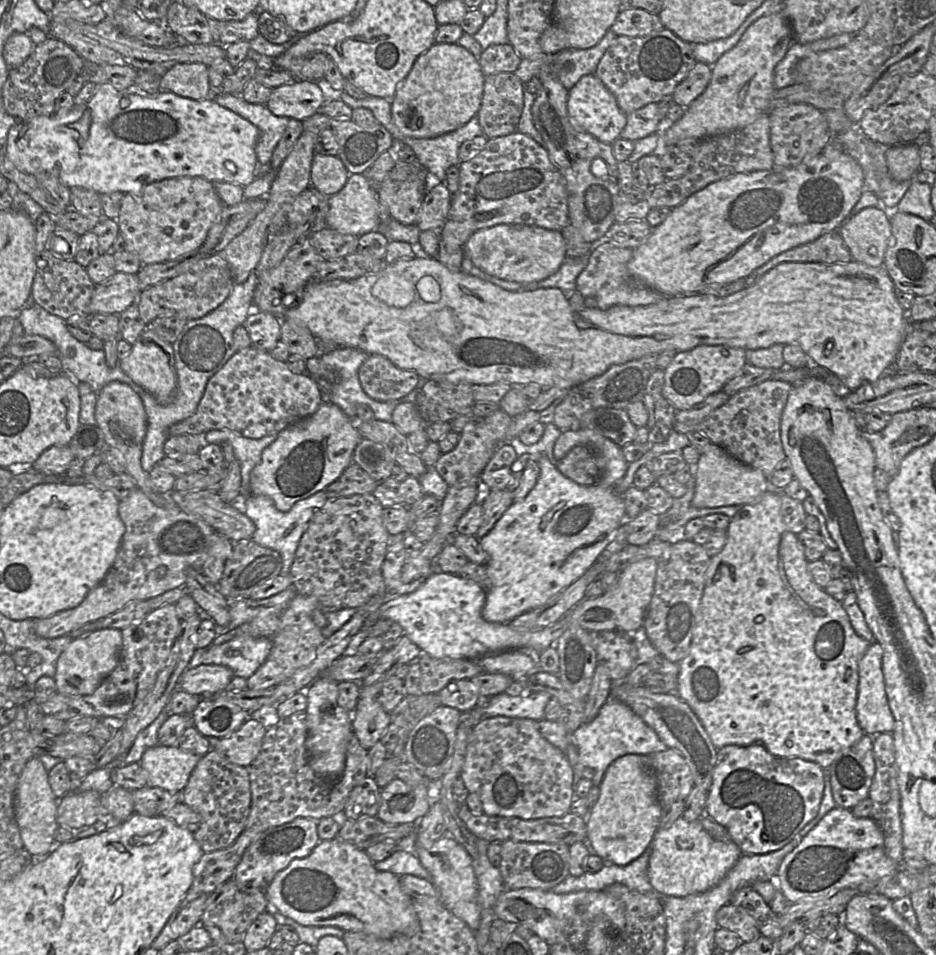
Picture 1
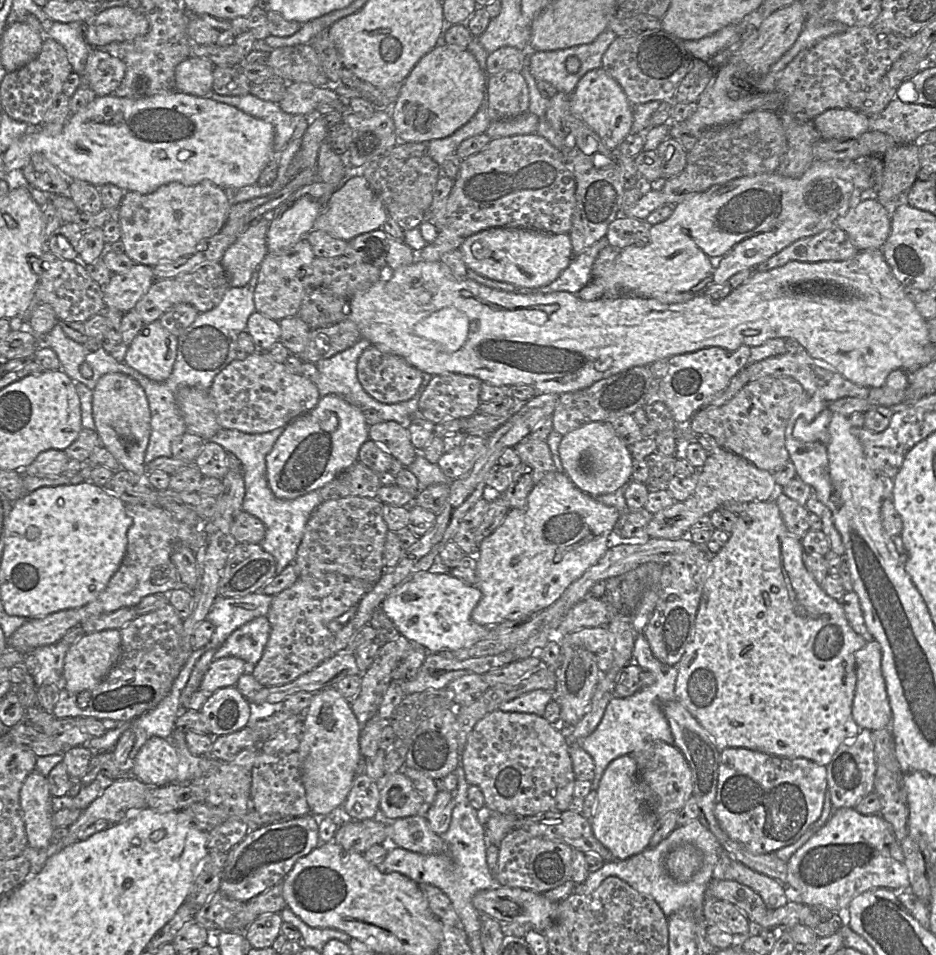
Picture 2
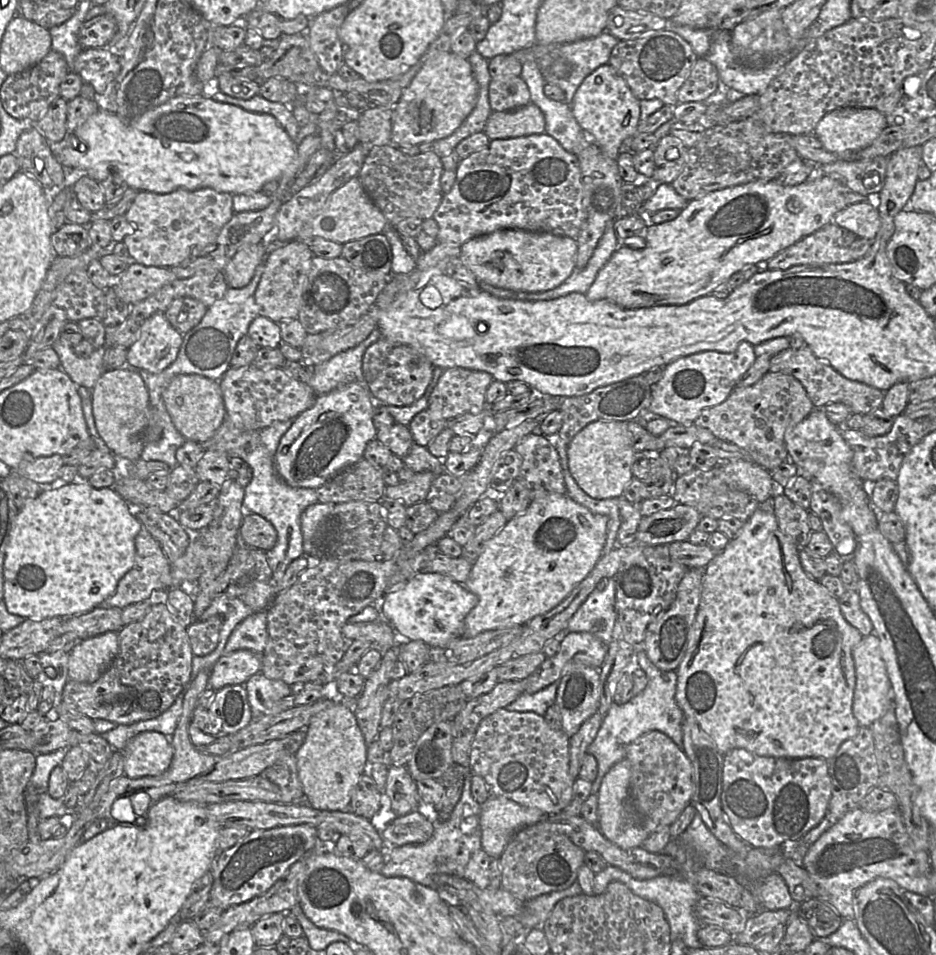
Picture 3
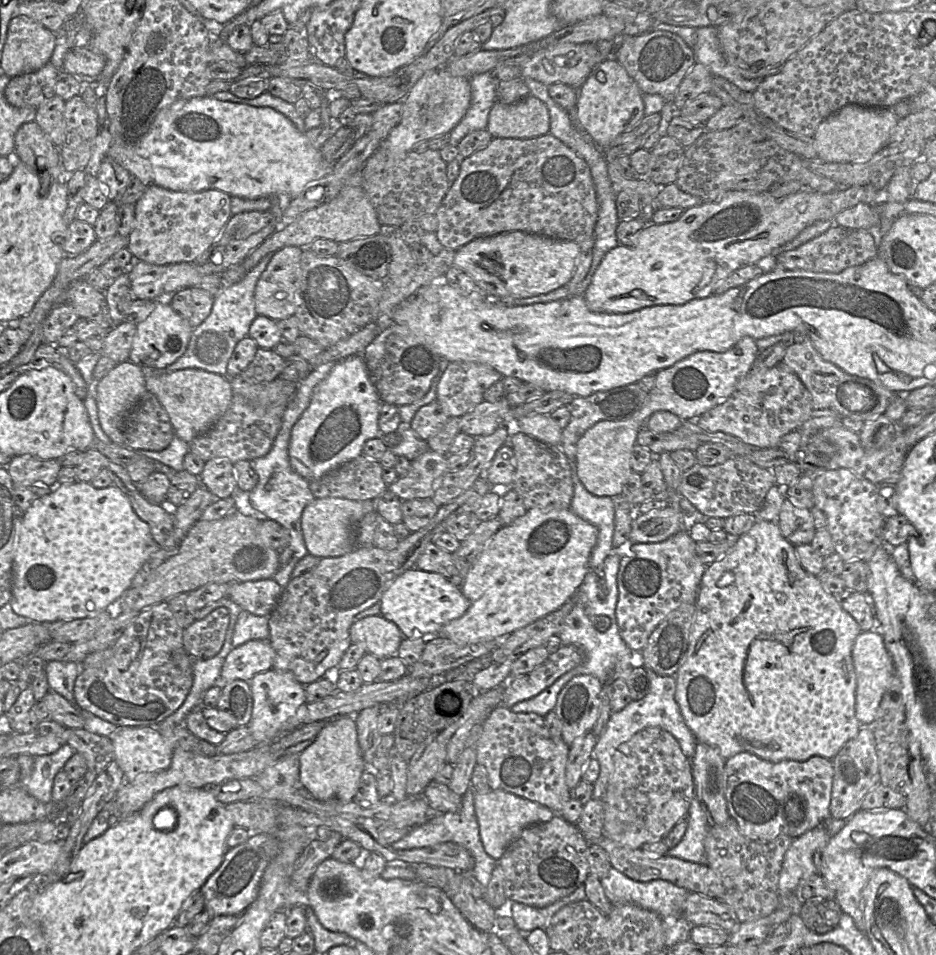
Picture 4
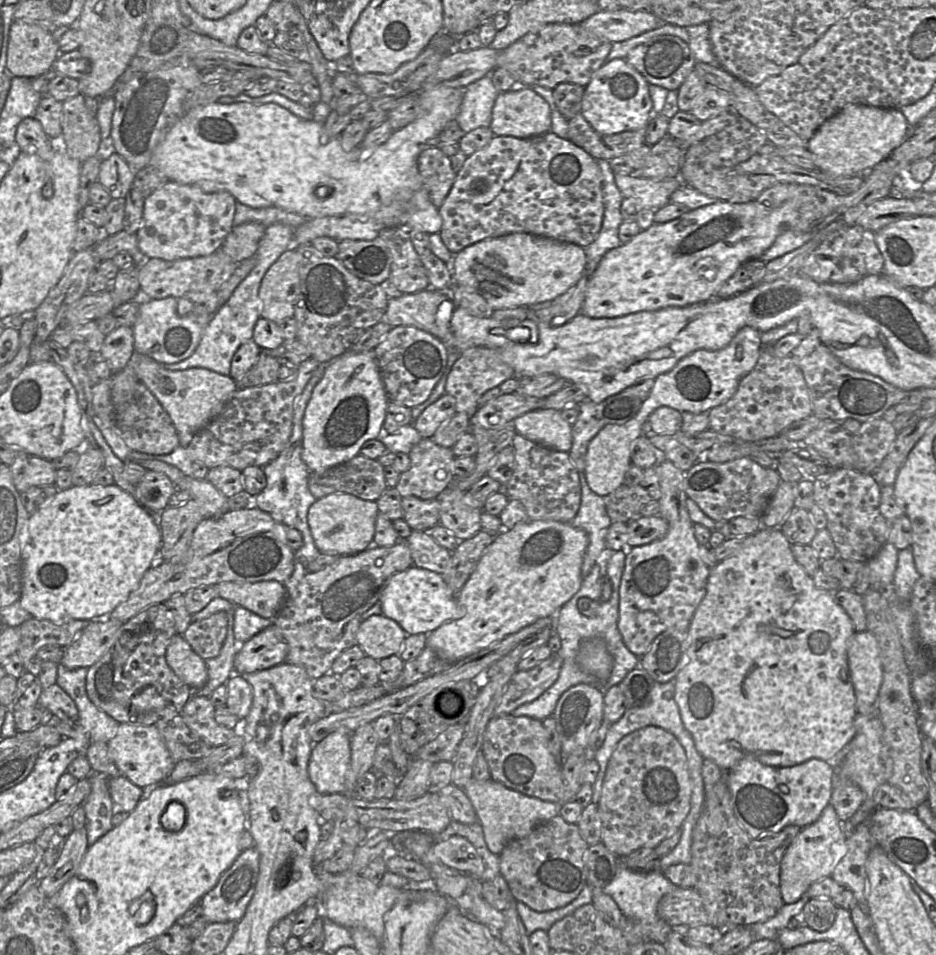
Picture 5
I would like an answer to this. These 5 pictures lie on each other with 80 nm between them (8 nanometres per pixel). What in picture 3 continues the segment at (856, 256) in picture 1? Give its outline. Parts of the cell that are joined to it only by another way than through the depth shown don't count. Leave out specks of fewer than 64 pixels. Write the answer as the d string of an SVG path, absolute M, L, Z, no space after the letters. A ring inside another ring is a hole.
M876 200L847 205L834 216L832 223L873 241L881 226Z

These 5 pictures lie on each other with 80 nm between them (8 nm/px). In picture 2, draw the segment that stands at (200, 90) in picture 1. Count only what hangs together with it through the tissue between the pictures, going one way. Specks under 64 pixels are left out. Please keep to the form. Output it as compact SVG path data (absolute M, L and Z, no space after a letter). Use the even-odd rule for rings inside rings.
M190 57L175 68L176 90L188 95L206 97L212 91L215 65L202 57Z

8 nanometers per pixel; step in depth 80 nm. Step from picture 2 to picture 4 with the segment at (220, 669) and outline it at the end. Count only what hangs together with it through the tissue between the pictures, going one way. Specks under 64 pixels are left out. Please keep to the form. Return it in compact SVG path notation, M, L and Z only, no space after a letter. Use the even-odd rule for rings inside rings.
M268 639L250 640L227 655L222 669L220 680L250 681L256 674L265 672L273 667L275 651Z

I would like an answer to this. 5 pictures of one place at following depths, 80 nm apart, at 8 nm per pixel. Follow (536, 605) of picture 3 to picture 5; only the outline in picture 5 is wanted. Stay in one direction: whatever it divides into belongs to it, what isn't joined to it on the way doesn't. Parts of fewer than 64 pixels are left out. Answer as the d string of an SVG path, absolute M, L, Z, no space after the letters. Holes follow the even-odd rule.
M528 520L512 529L503 530L494 536L493 542L486 548L457 594L457 603L465 610L465 615L435 629L427 636L426 645L441 659L457 662L520 631L538 619L553 617L580 589L583 581L581 568L587 546L587 533L570 523Z

